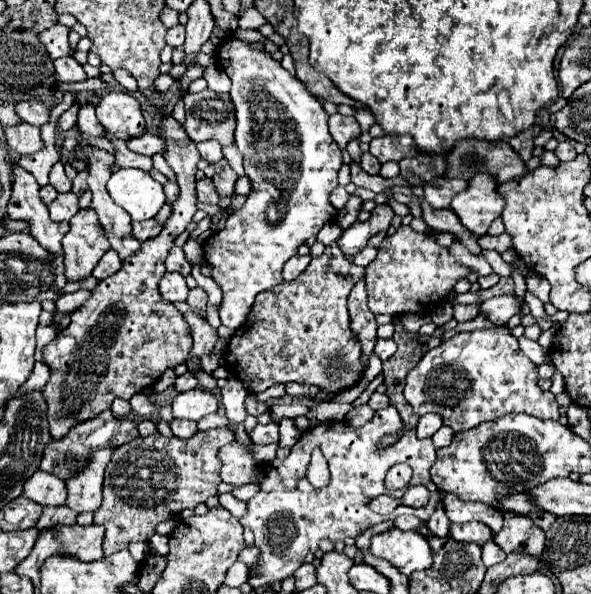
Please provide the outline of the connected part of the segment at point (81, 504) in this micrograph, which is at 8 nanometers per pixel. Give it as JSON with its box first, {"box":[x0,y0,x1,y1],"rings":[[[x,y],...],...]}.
{"box":[66,450,114,512],"rings":[[[96,450],[92,454],[92,462],[82,470],[82,474],[76,474],[76,478],[68,478],[68,498],[66,504],[74,512],[94,512],[102,502],[102,480],[104,470],[110,462],[114,450]]]}

